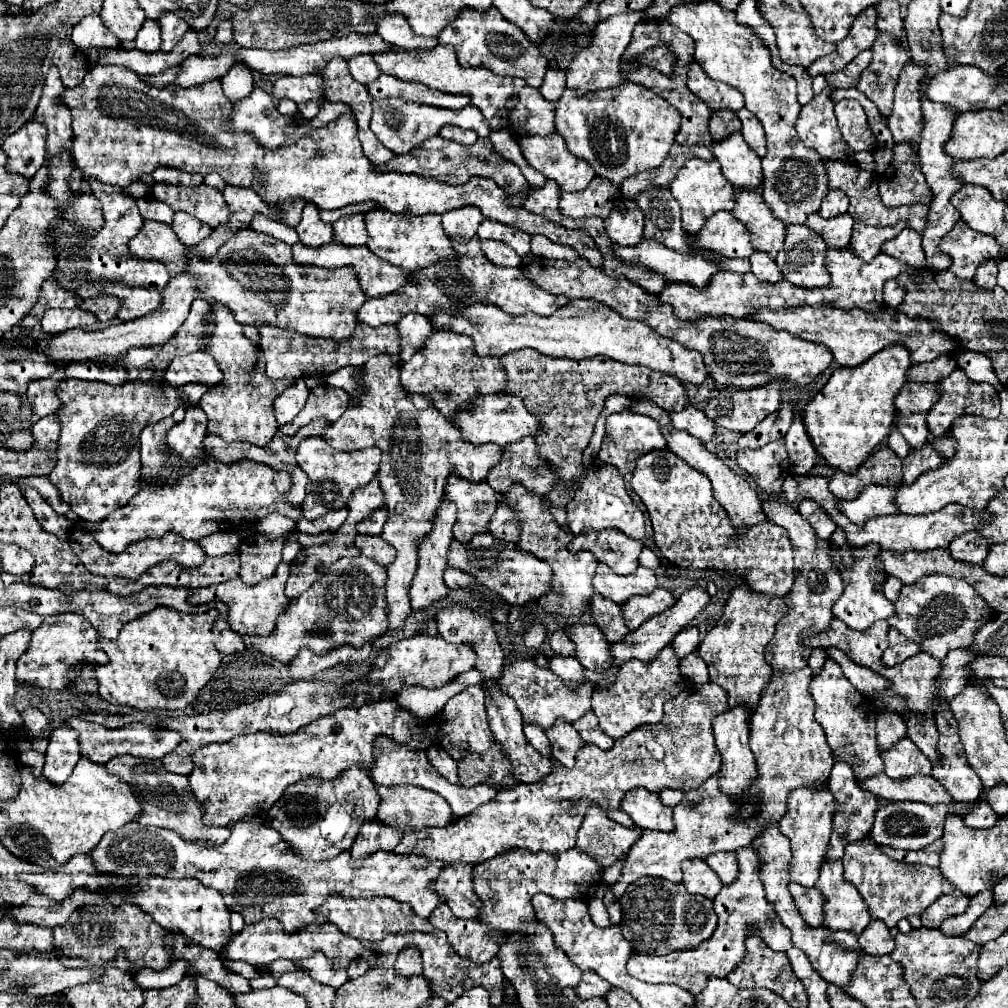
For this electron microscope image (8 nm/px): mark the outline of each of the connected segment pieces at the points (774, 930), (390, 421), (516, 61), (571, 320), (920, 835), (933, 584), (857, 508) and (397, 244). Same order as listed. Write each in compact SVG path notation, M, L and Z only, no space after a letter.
M754 845L740 847L736 851L738 865L740 865L740 875L732 885L724 885L722 891L714 899L714 911L718 915L718 927L716 933L696 949L686 949L680 953L670 953L664 957L652 957L652 955L640 955L634 953L628 963L626 971L646 983L674 983L692 995L698 995L710 977L724 979L732 969L738 967L744 959L744 941L748 933L760 935L768 947L774 951L788 951L792 947L792 933L790 929L780 921L780 917L774 911L774 905L766 899L764 885L760 881L760 867L762 859L758 857L758 851Z
M374 357L368 361L362 369L362 377L368 393L360 405L350 405L344 415L322 433L322 437L338 451L356 451L362 447L378 447L382 451L378 479L386 495L390 517L380 537L398 551L396 561L388 565L386 581L388 631L394 631L402 629L402 623L410 613L408 589L416 571L418 539L432 529L432 519L440 505L448 473L456 469L468 481L484 481L490 467L500 461L502 449L492 443L472 445L470 441L464 441L460 427L446 417L440 417L426 397L404 393L404 389L400 389L400 365L392 365L388 357Z
M492 7L484 13L474 9L462 9L454 23L450 23L438 37L440 45L452 45L464 67L488 67L496 75L510 75L524 79L530 87L540 87L544 73L548 69L548 61L532 45L516 25L504 21L504 17Z
M572 299L564 307L556 309L556 313L550 317L540 317L532 313L512 317L506 315L502 309L496 309L496 305L472 305L472 309L464 309L464 313L438 313L430 321L434 329L448 329L472 337L474 349L480 355L502 357L510 351L530 347L550 357L568 359L606 355L626 365L646 365L654 371L670 373L686 383L702 383L708 377L700 353L686 349L678 341L660 337L660 333L652 331L644 321L620 317L620 313L596 299Z
M898 801L898 803L886 803L876 811L876 821L874 827L870 829L870 839L890 845L894 849L924 849L936 839L942 837L944 829L944 805L926 805L926 803L912 803L912 801Z
M942 573L920 577L920 581L908 587L904 585L894 607L896 615L888 619L890 627L896 627L904 637L916 641L922 651L936 659L944 659L948 651L968 645L968 641L972 641L972 631L992 619L990 605L976 593L970 583Z
M868 485L856 501L840 501L840 511L848 515L854 523L864 523L868 517L880 517L880 515L898 515L900 509L894 501L898 487L888 485Z
M370 209L364 213L366 229L368 229L368 245L374 255L380 259L406 269L414 271L420 267L428 267L444 257L454 257L452 245L442 229L440 215L420 215L420 217L400 217L398 213L388 213L386 209Z

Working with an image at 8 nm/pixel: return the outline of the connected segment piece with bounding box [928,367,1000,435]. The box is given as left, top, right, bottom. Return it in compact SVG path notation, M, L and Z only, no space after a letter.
M956 367L948 377L940 379L936 383L936 387L940 389L940 397L936 399L934 407L928 413L928 427L930 427L932 435L944 433L952 425L952 421L956 417L962 417L962 415L980 415L980 417L986 417L986 419L996 419L1000 415L998 391L990 383L974 383L974 381L970 381L966 371L960 369L960 367Z

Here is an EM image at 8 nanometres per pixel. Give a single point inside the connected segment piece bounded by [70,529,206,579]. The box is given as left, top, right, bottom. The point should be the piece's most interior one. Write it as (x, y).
(136, 558)

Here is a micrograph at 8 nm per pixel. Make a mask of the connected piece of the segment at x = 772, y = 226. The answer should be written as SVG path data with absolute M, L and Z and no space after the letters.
M740 191L736 197L736 207L732 209L734 217L744 221L752 233L754 249L766 251L776 259L778 251L784 247L786 229L784 221L778 221L770 207L764 203L758 191Z

